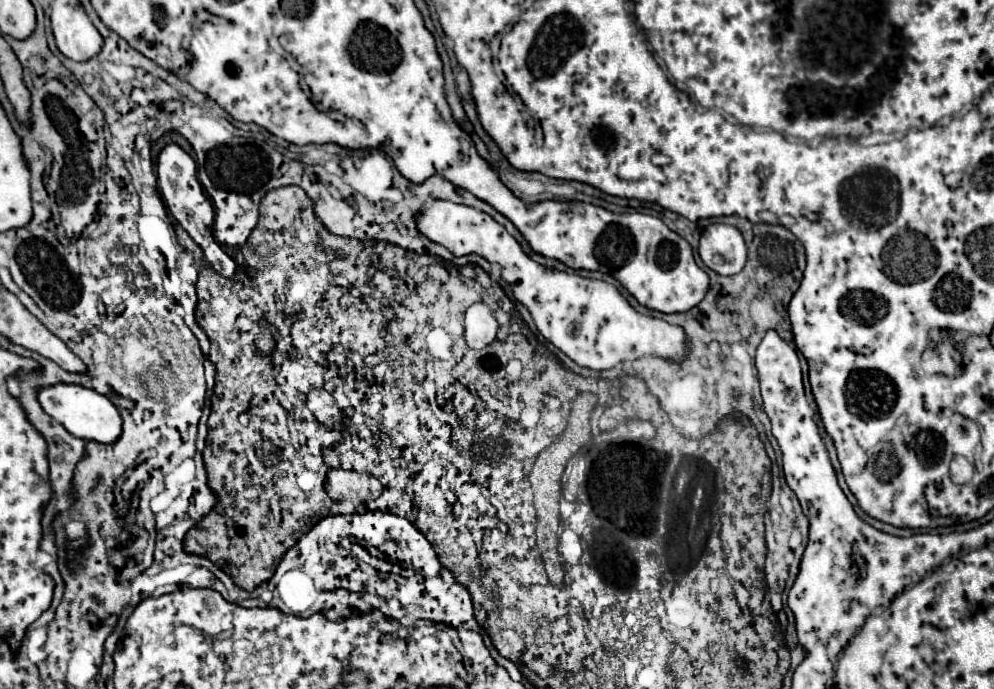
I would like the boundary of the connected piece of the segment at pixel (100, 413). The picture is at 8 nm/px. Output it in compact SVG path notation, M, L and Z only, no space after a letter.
M56 384L50 388L42 388L38 394L40 406L48 416L60 422L72 436L82 440L94 440L100 444L114 444L122 434L122 418L118 408L102 394L76 386L76 384Z

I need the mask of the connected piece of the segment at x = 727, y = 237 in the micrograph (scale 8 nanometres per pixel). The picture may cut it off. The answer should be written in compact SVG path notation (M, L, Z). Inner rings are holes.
M710 224L702 232L698 252L702 262L722 276L738 274L746 264L744 238L730 224Z

